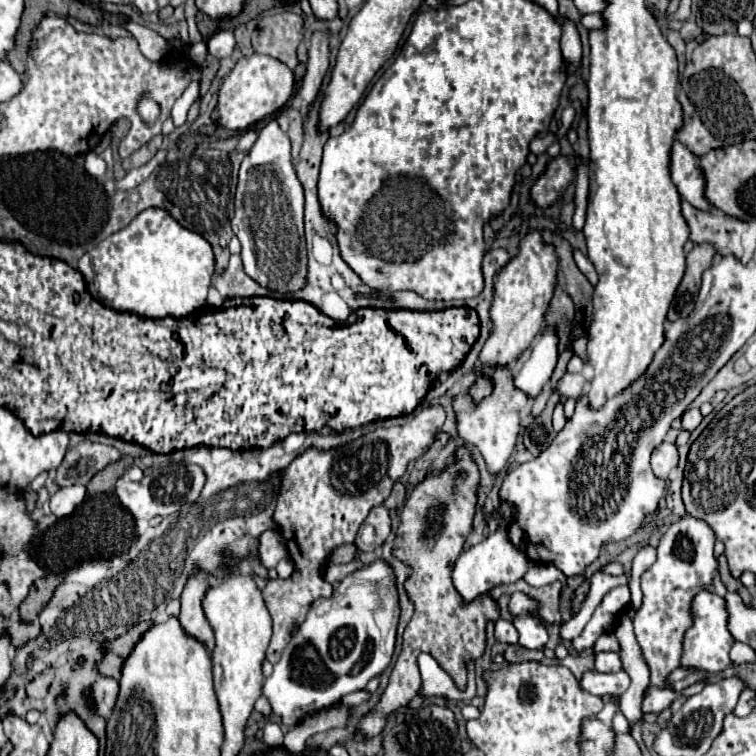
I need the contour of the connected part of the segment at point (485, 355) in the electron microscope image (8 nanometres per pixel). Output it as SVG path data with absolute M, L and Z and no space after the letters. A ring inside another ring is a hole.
M531 229L521 241L519 251L511 261L497 271L493 285L493 333L487 339L481 355L479 367L507 367L513 365L533 343L533 339L541 333L545 323L545 311L555 293L559 271L559 257L551 243L541 241L541 233Z

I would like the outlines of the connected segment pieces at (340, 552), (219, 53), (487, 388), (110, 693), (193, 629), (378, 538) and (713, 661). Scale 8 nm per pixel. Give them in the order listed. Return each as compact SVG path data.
M341 545L339 549L335 549L335 553L331 553L331 563L349 563L355 559L355 545Z
M223 29L223 31L217 31L209 41L207 41L207 47L209 47L209 53L217 59L223 59L223 57L229 57L233 53L233 37L231 37L231 29Z
M479 375L469 389L469 395L473 401L481 401L483 397L491 395L491 391L493 391L493 381L487 375Z
M99 677L87 695L95 701L99 715L111 717L115 707L115 697L119 695L119 681L111 677Z
M203 573L189 579L189 583L185 585L185 591L181 595L179 623L181 623L181 629L189 637L195 637L199 643L205 645L205 649L209 653L213 653L213 647L215 647L213 629L207 623L203 607L201 607L201 599L203 599L205 591L207 591L207 581L205 581Z
M377 505L375 509L371 509L371 513L360 526L354 544L361 552L372 551L383 545L389 533L391 533L389 511L383 505Z
M707 589L699 591L693 597L693 603L691 603L691 617L693 617L693 625L683 635L681 667L693 667L693 669L703 671L707 675L715 675L719 671L725 671L731 665L729 649L735 643L733 635L727 629L727 607L725 607L725 599L719 597L713 591L707 591Z

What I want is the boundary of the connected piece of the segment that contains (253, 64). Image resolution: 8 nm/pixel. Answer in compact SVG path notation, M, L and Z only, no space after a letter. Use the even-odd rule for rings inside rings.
M247 55L237 61L237 65L231 69L231 73L225 77L219 95L217 95L217 107L211 111L211 119L217 121L221 127L227 127L231 131L245 131L249 125L259 123L263 117L279 111L293 95L293 71L283 65L281 61L275 61L267 55Z

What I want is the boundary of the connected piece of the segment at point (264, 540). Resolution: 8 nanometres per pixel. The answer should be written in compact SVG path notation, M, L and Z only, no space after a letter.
M269 529L261 535L259 555L261 555L263 565L277 565L283 557L289 555L287 545L283 543L283 537L275 529Z

